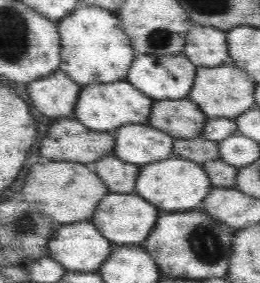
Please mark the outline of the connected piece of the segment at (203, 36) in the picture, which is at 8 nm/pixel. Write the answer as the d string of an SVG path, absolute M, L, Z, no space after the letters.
M193 23L186 33L185 49L182 53L196 65L203 67L217 67L221 63L231 63L227 53L227 34L215 27L203 27Z

